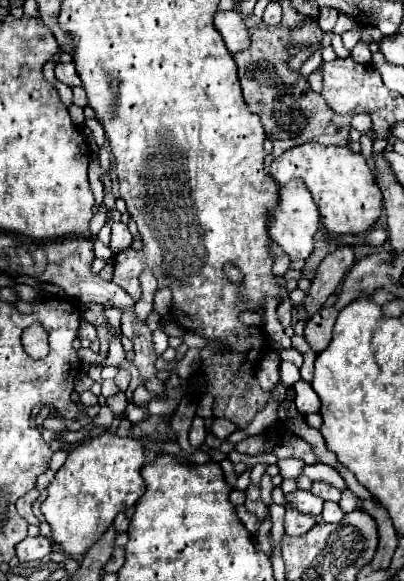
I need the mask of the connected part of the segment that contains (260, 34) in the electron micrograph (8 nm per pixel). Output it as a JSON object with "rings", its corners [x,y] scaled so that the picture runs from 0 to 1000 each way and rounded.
{"rings":[[[757,31],[733,45],[649,45],[624,55],[619,83],[579,93],[609,179],[629,196],[644,200],[658,234],[668,241],[708,241],[713,255],[743,251],[752,244],[792,244],[802,251],[861,248],[871,196],[842,200],[822,193],[822,186],[802,179],[802,169],[767,151],[757,131],[748,131],[738,120],[718,120],[718,79],[782,86],[797,59],[802,55],[792,52],[782,31]]]}

